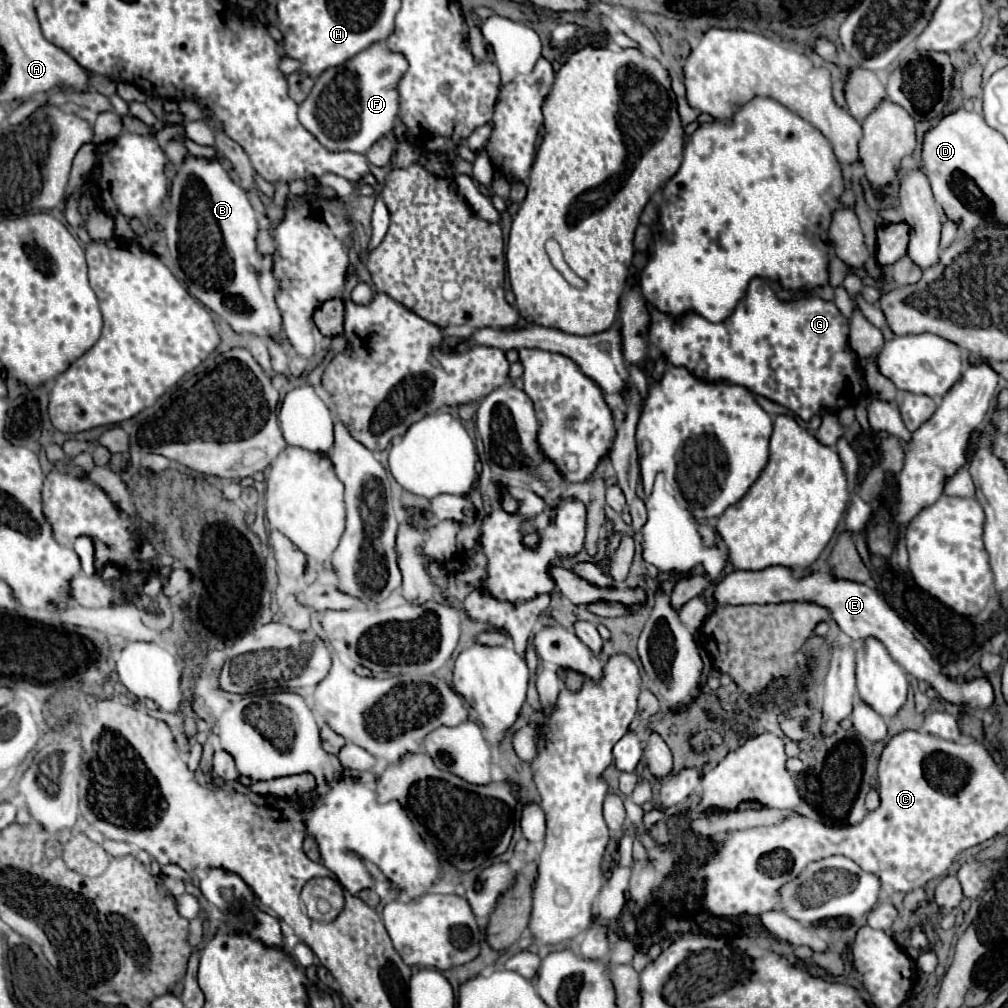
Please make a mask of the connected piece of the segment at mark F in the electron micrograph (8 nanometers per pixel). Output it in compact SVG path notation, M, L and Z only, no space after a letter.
M377 41L345 61L345 67L325 69L307 99L299 105L301 125L331 151L369 151L377 139L387 137L393 129L399 113L397 85L407 67L403 53L389 51L385 43Z

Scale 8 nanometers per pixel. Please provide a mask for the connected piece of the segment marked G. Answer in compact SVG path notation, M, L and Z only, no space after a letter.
M757 277L749 283L745 299L739 301L737 309L725 321L711 323L699 315L689 313L679 323L675 323L673 319L659 313L651 305L649 305L649 313L651 313L649 339L659 351L667 355L667 359L671 359L671 365L687 367L691 373L695 373L695 377L705 381L727 379L735 385L743 385L749 391L787 407L805 423L813 415L819 415L827 409L839 411L841 407L845 407L851 399L855 385L857 385L857 397L861 393L861 371L857 367L855 353L847 349L849 323L831 301L823 301L819 297L807 297L785 303L777 299L775 291L765 279Z

